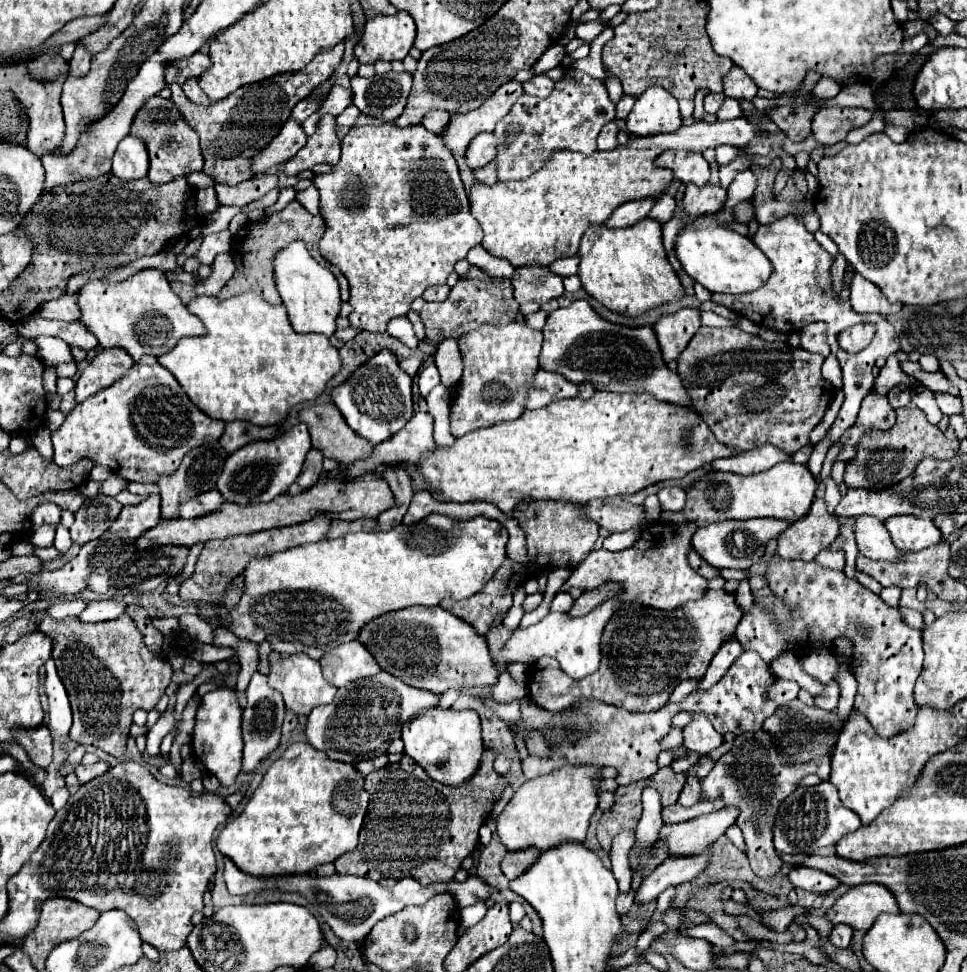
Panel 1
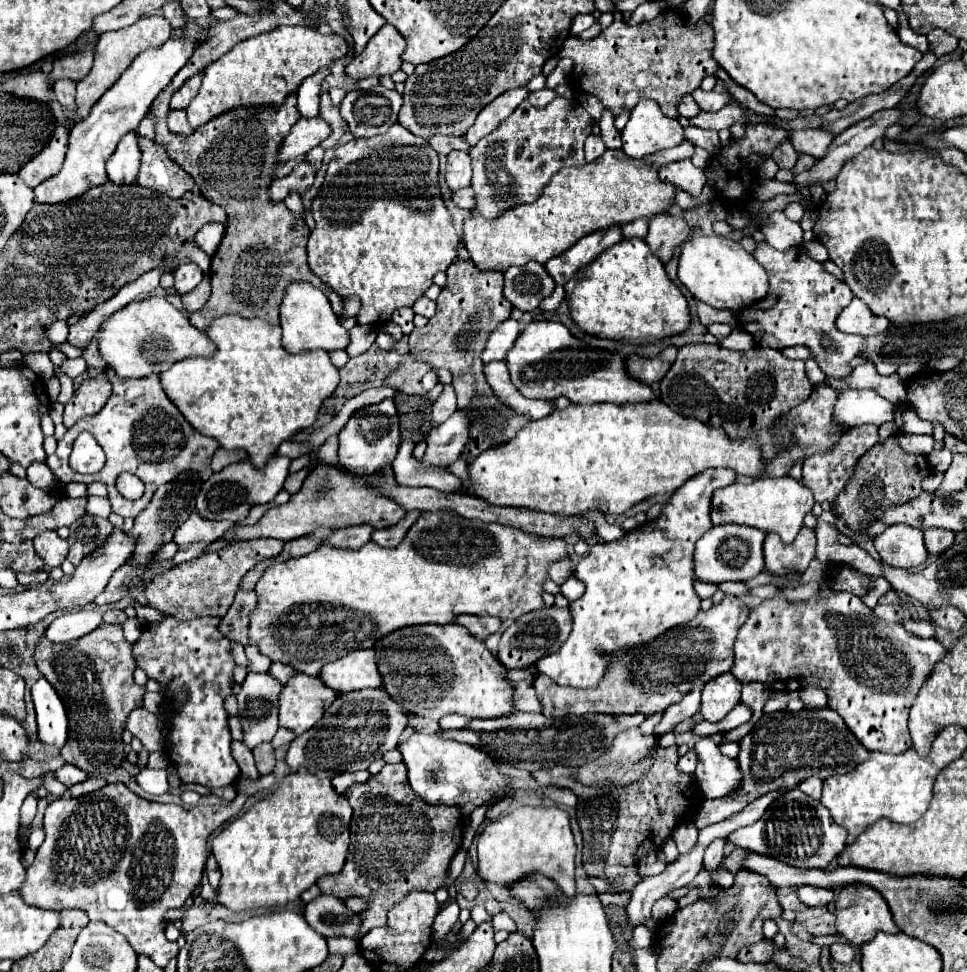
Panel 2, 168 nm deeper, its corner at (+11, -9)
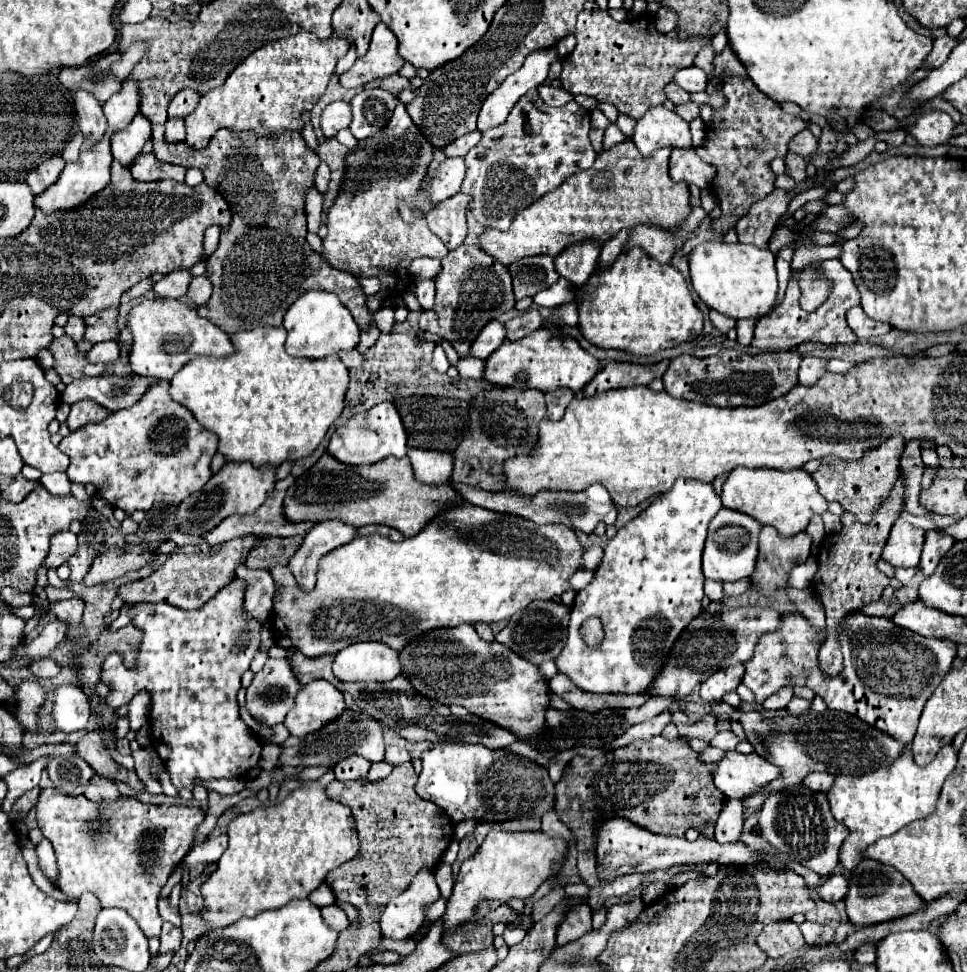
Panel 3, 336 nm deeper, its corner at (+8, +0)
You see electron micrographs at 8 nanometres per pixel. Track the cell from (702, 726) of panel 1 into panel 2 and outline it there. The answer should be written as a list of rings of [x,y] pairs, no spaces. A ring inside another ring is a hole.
[[[709,736],[701,738],[695,744],[695,750],[699,754],[695,778],[703,796],[707,800],[713,800],[733,794],[743,778],[739,762],[723,756],[719,746]]]

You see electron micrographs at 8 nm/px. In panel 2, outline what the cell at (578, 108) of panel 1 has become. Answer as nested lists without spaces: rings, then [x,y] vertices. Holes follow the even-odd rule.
[[[557,96],[545,110],[533,108],[527,100],[521,102],[497,130],[481,138],[469,152],[473,164],[471,188],[475,192],[473,210],[485,220],[495,220],[519,204],[535,202],[553,174],[565,166],[585,164],[583,144],[591,134],[591,126],[591,116],[575,100]]]

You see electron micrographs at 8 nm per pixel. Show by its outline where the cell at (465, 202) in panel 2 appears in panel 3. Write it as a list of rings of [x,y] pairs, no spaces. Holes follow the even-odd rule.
[[[456,193],[448,201],[442,201],[432,211],[426,213],[428,227],[444,241],[448,249],[456,249],[466,237],[466,207],[470,197],[466,193]]]

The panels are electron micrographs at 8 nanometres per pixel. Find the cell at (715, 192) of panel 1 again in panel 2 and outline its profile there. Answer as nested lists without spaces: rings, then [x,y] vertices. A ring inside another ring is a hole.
[[[661,214],[649,218],[649,232],[645,242],[653,254],[667,264],[679,244],[685,242],[689,234],[689,224],[683,218],[675,218],[671,214]]]

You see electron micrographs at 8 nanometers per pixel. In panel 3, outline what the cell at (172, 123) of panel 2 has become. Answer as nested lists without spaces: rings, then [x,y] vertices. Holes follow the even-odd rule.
[[[172,117],[166,123],[166,141],[184,141],[186,129],[184,129],[184,119]]]

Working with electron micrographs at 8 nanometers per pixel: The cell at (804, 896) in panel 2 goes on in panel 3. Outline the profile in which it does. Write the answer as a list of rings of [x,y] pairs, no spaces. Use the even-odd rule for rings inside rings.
[[[834,873],[834,875],[830,875],[830,877],[828,877],[816,891],[818,891],[820,899],[832,903],[832,901],[840,901],[840,899],[846,897],[848,883],[846,883],[846,879],[844,879],[842,875]]]

